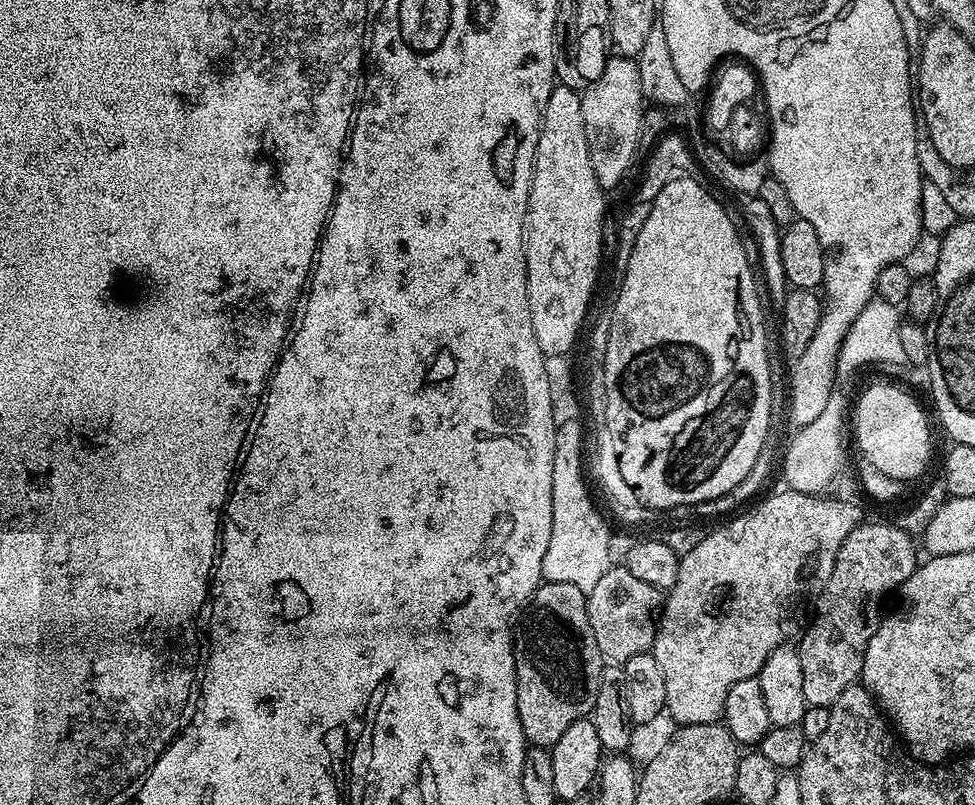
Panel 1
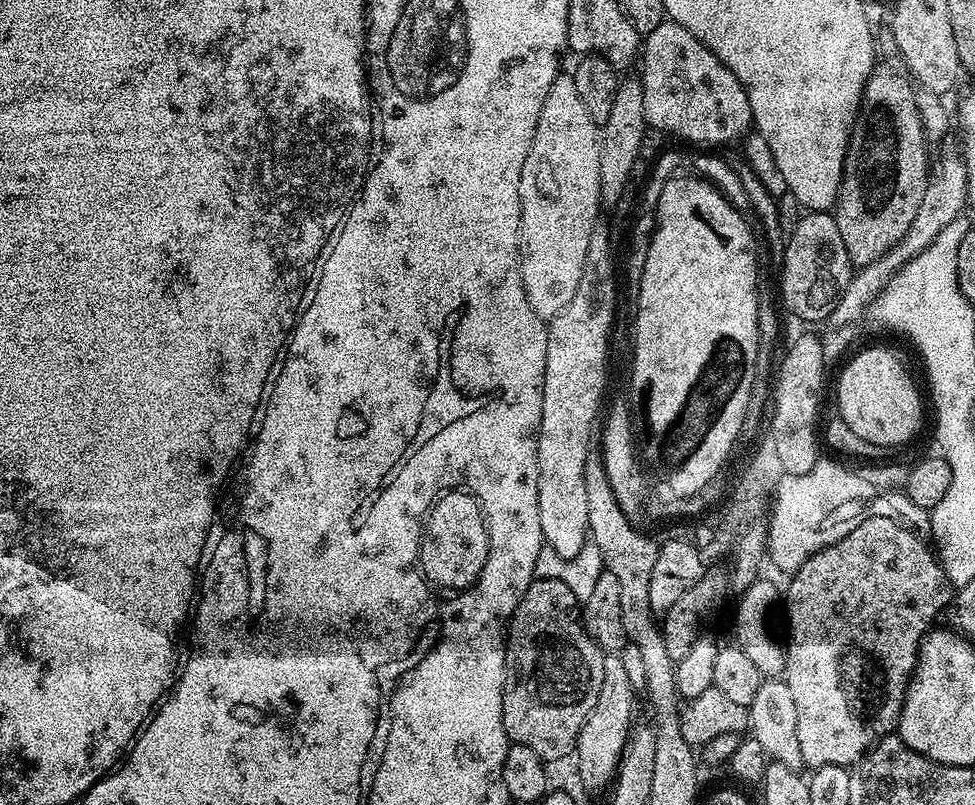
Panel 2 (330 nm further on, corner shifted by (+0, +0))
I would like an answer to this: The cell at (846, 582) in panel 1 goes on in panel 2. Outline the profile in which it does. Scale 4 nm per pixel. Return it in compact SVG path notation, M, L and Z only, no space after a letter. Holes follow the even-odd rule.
M869 518L862 526L855 527L841 541L818 549L788 580L788 589L782 592L782 612L788 615L788 640L786 636L786 666L782 679L790 686L790 695L794 698L794 707L798 713L798 746L802 749L802 758L809 769L822 766L842 766L848 768L856 763L876 741L889 735L900 723L900 711L904 705L904 692L916 670L920 655L920 644L930 629L937 623L936 615L947 609L952 603L954 586L942 570L939 559L933 549L920 536L909 529L890 522L889 518Z

